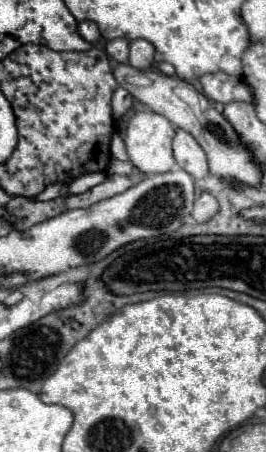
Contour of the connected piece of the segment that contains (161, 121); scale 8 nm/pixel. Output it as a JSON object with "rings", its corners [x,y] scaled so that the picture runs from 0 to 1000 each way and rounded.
{"rings":[[[575,246],[508,250],[462,294],[492,361],[545,387],[658,374],[643,334],[650,299],[658,281],[613,254]]]}

